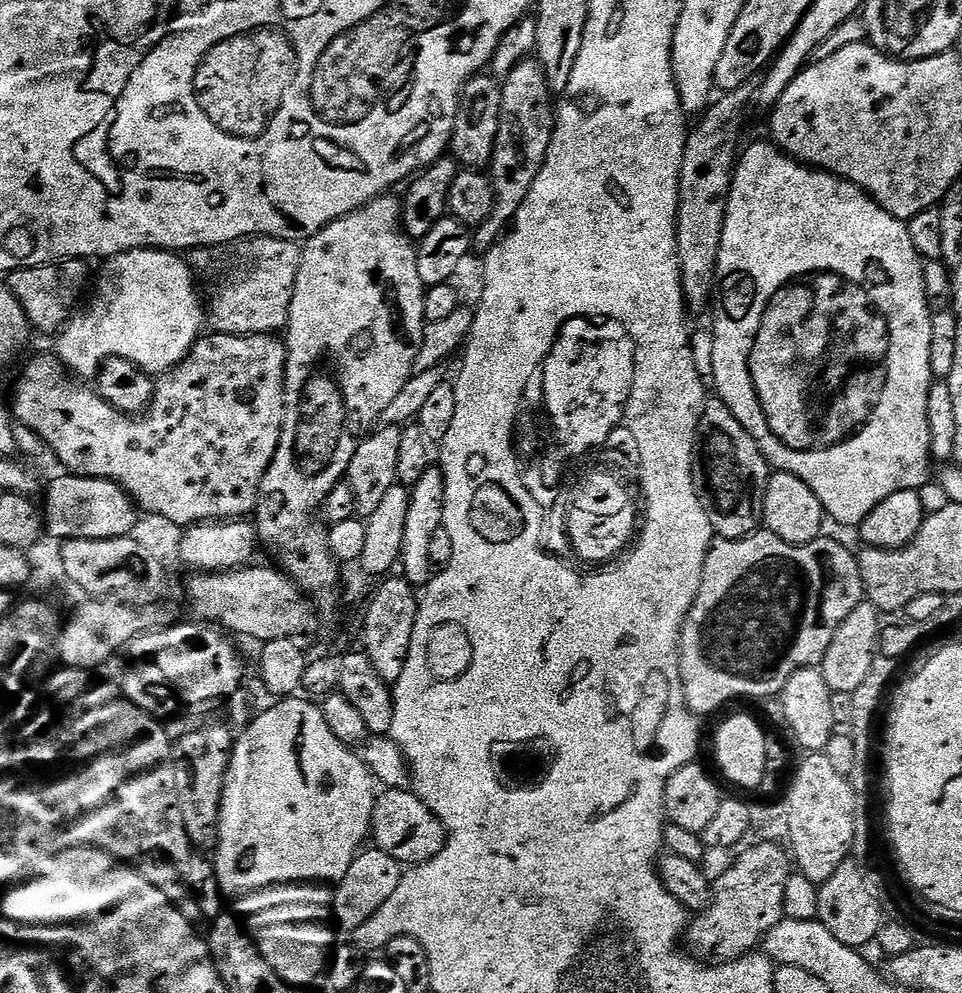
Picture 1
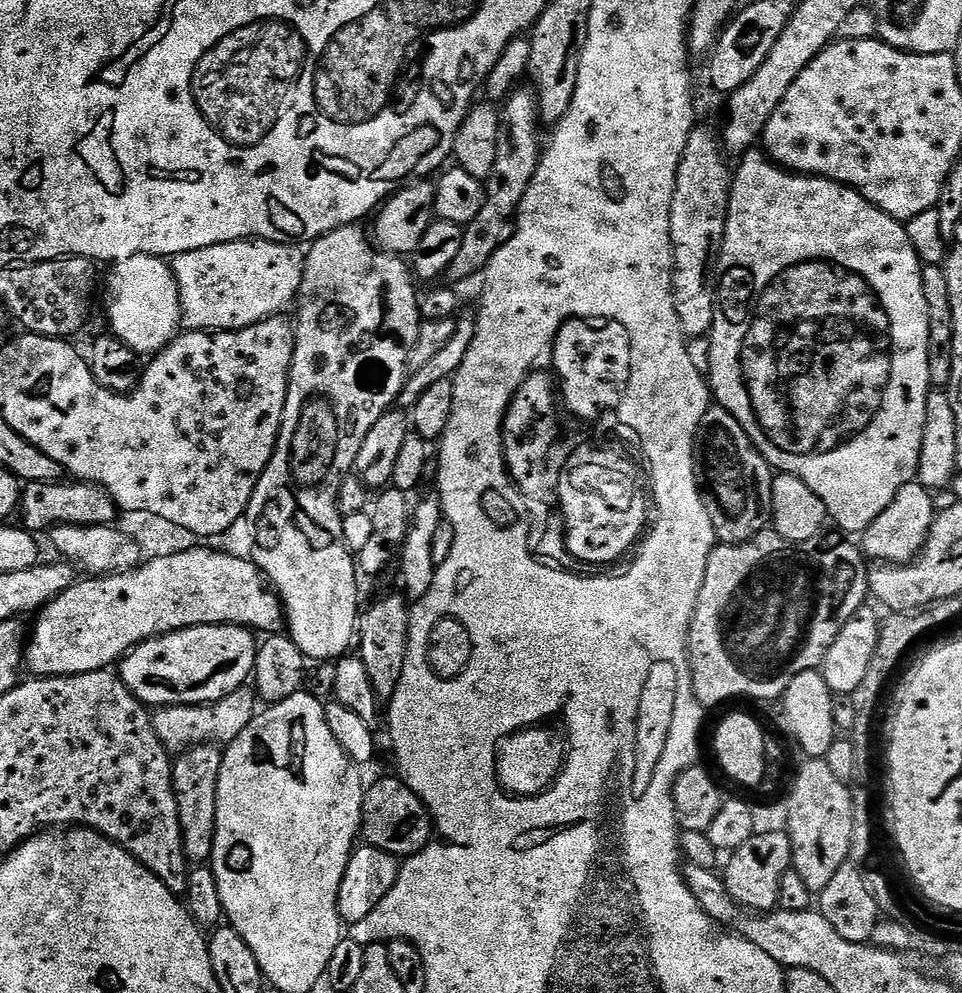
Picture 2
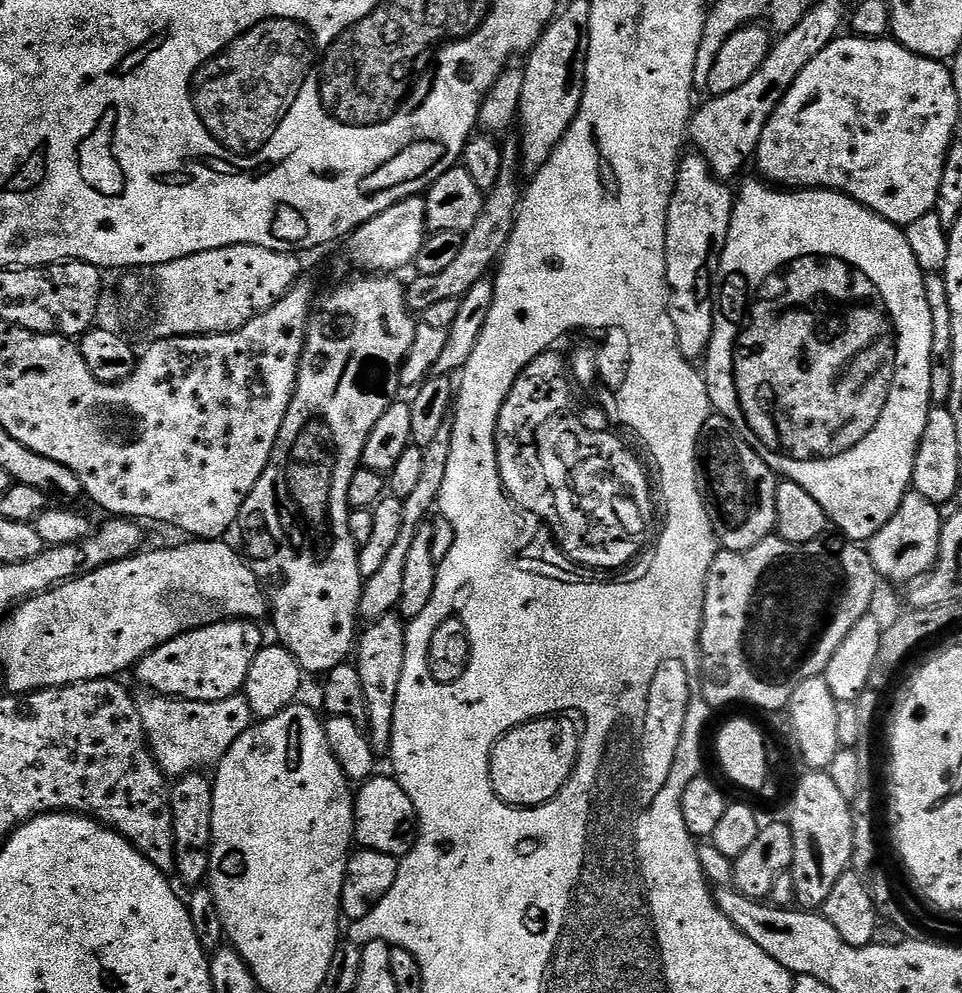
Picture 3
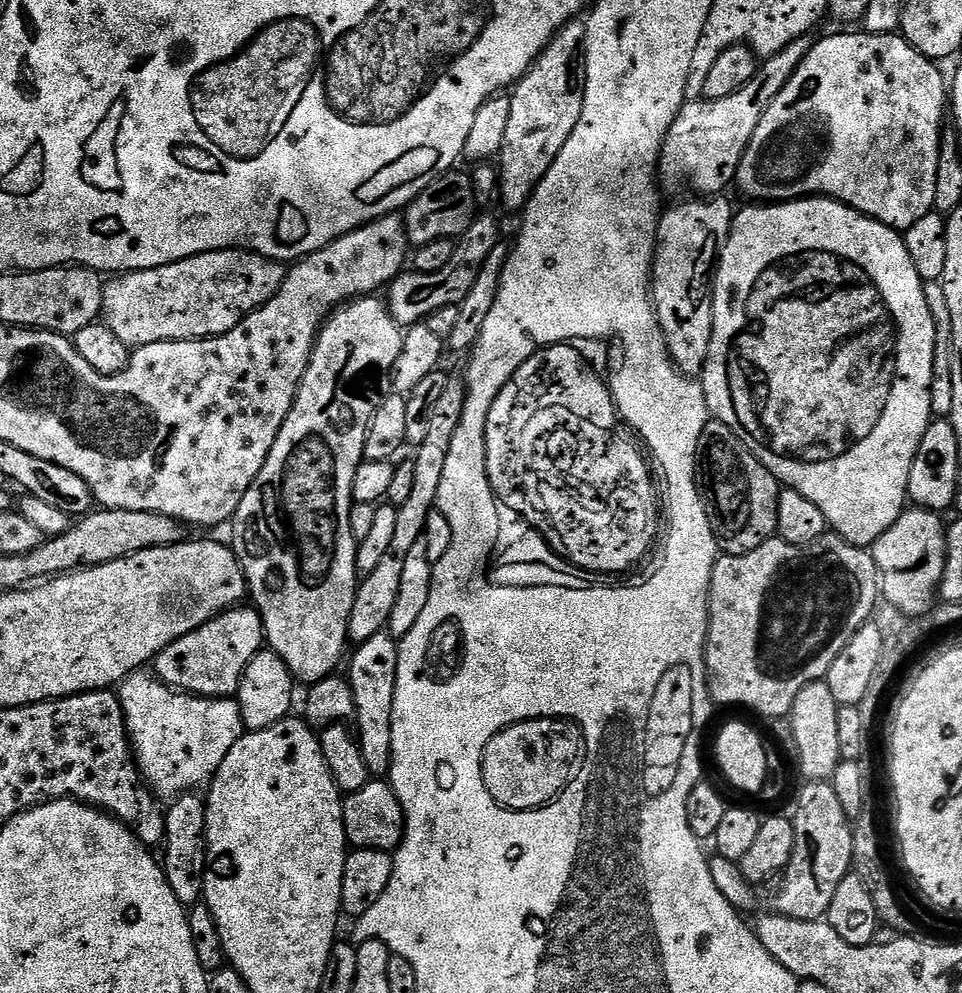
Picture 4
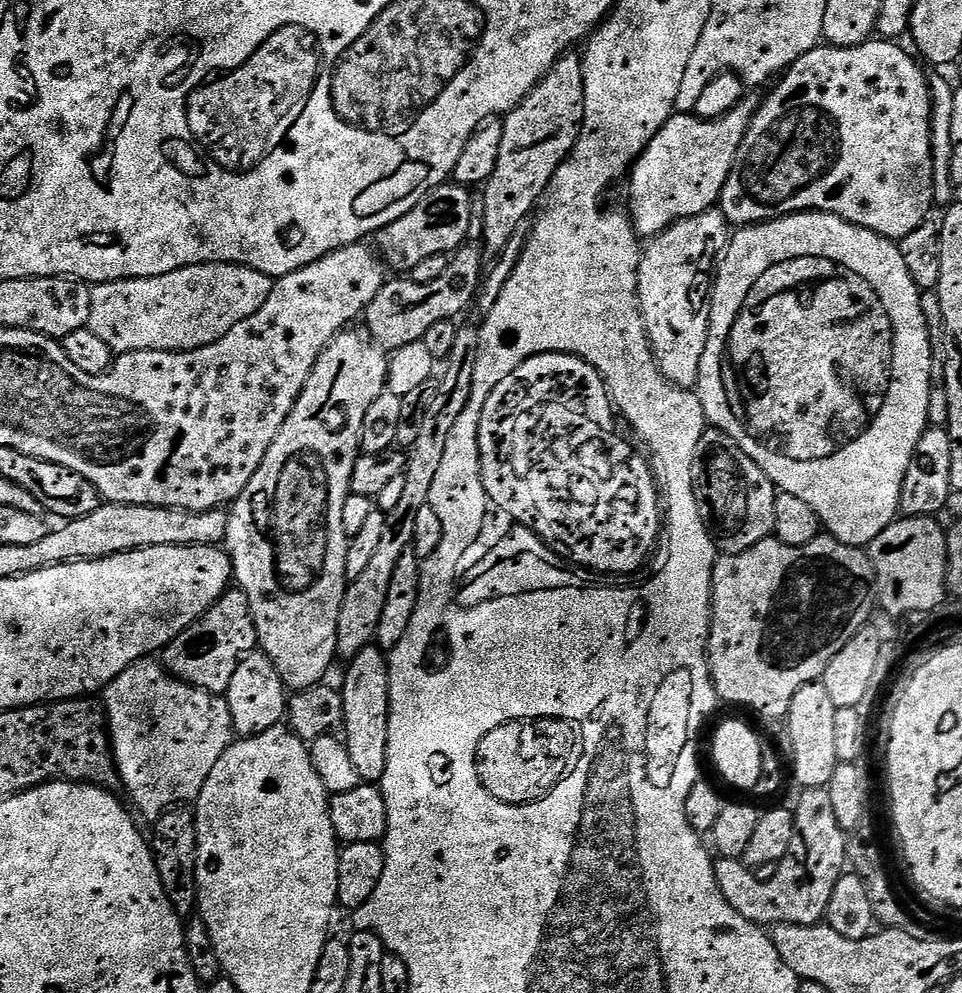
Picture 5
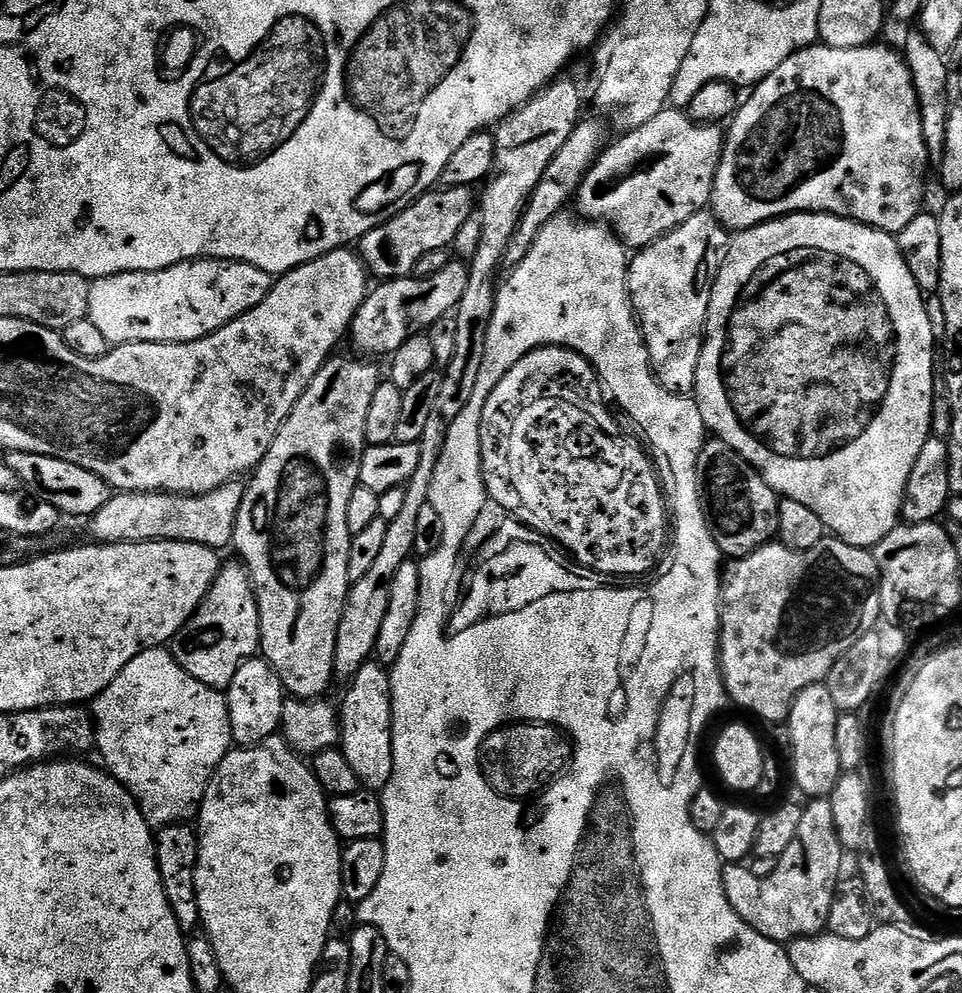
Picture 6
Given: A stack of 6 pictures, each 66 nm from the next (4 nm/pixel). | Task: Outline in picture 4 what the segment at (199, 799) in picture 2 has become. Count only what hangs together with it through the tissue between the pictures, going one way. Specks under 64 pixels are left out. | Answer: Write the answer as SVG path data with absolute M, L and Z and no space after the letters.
M181 794L167 805L164 813L164 860L162 856L162 867L166 882L170 882L170 890L174 890L174 898L185 906L191 906L204 895L204 831L206 830L205 801L196 797L196 794Z

